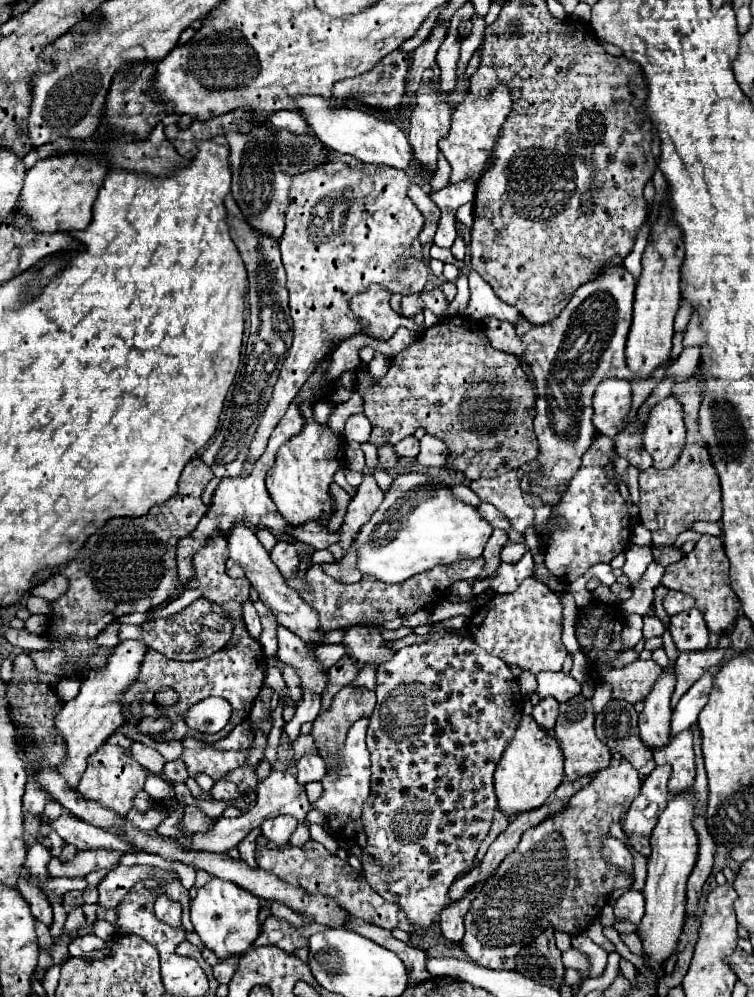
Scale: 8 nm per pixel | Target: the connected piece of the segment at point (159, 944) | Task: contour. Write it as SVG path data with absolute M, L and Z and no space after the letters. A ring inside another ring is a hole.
M143 878L143 882L137 882L123 898L123 902L119 902L117 906L117 934L139 934L141 938L145 938L149 944L153 944L159 952L175 952L177 944L183 942L189 934L189 930L185 932L183 928L173 928L167 926L165 922L159 922L155 918L153 912L153 904L155 898L159 898L159 894L167 894L171 900L177 900L183 908L189 904L189 890L181 886L179 880L167 880L167 882L159 882L157 878Z

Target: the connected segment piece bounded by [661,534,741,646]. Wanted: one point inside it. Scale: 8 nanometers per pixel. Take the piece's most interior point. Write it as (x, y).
(704, 574)

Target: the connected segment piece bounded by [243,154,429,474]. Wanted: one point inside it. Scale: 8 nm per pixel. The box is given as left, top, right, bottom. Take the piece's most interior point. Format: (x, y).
(349, 224)

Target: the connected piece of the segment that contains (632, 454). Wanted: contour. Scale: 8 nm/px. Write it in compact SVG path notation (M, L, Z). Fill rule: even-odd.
M635 418L629 422L629 426L625 430L621 430L615 436L615 450L619 456L627 458L629 464L641 472L651 468L651 464L653 464L653 458L643 448L641 430L635 430Z

